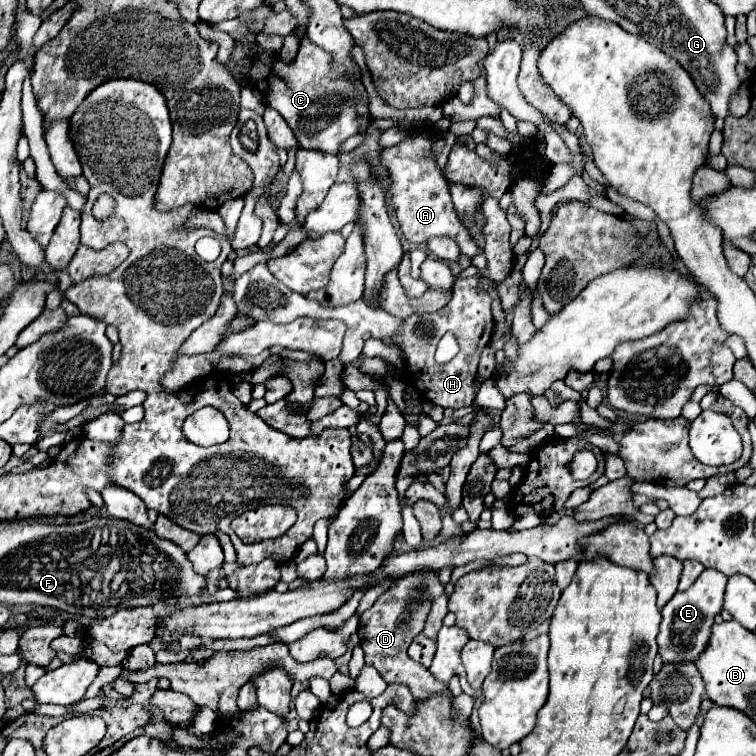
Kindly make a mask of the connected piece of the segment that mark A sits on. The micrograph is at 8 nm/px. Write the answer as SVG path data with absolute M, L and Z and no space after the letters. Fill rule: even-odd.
M418 134L418 136L406 138L400 146L382 150L382 164L386 166L392 178L392 204L394 204L404 238L416 244L426 244L434 236L452 238L464 256L474 258L480 252L468 228L465 228L464 224L458 220L452 198L450 198L448 182L442 176L442 170L436 168L432 160L432 138Z

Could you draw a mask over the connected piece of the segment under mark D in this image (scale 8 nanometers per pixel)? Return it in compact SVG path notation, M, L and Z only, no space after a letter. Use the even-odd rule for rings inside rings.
M408 574L408 578L402 578L400 582L394 582L376 602L372 608L368 608L360 616L358 636L362 642L362 650L366 656L366 664L374 666L386 682L404 682L412 690L412 696L416 700L428 700L434 694L448 692L448 686L432 678L430 670L422 664L416 664L408 654L408 646L412 640L422 632L424 620L428 616L432 598L436 594L442 594L444 586L438 580L438 574ZM382 614L382 616L380 616Z

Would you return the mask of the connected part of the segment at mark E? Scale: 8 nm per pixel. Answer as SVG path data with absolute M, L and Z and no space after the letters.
M704 570L698 580L684 592L676 592L672 600L662 608L662 624L658 632L658 654L664 664L684 664L696 662L700 654L706 650L712 624L716 614L722 612L724 588L728 578L718 570Z

